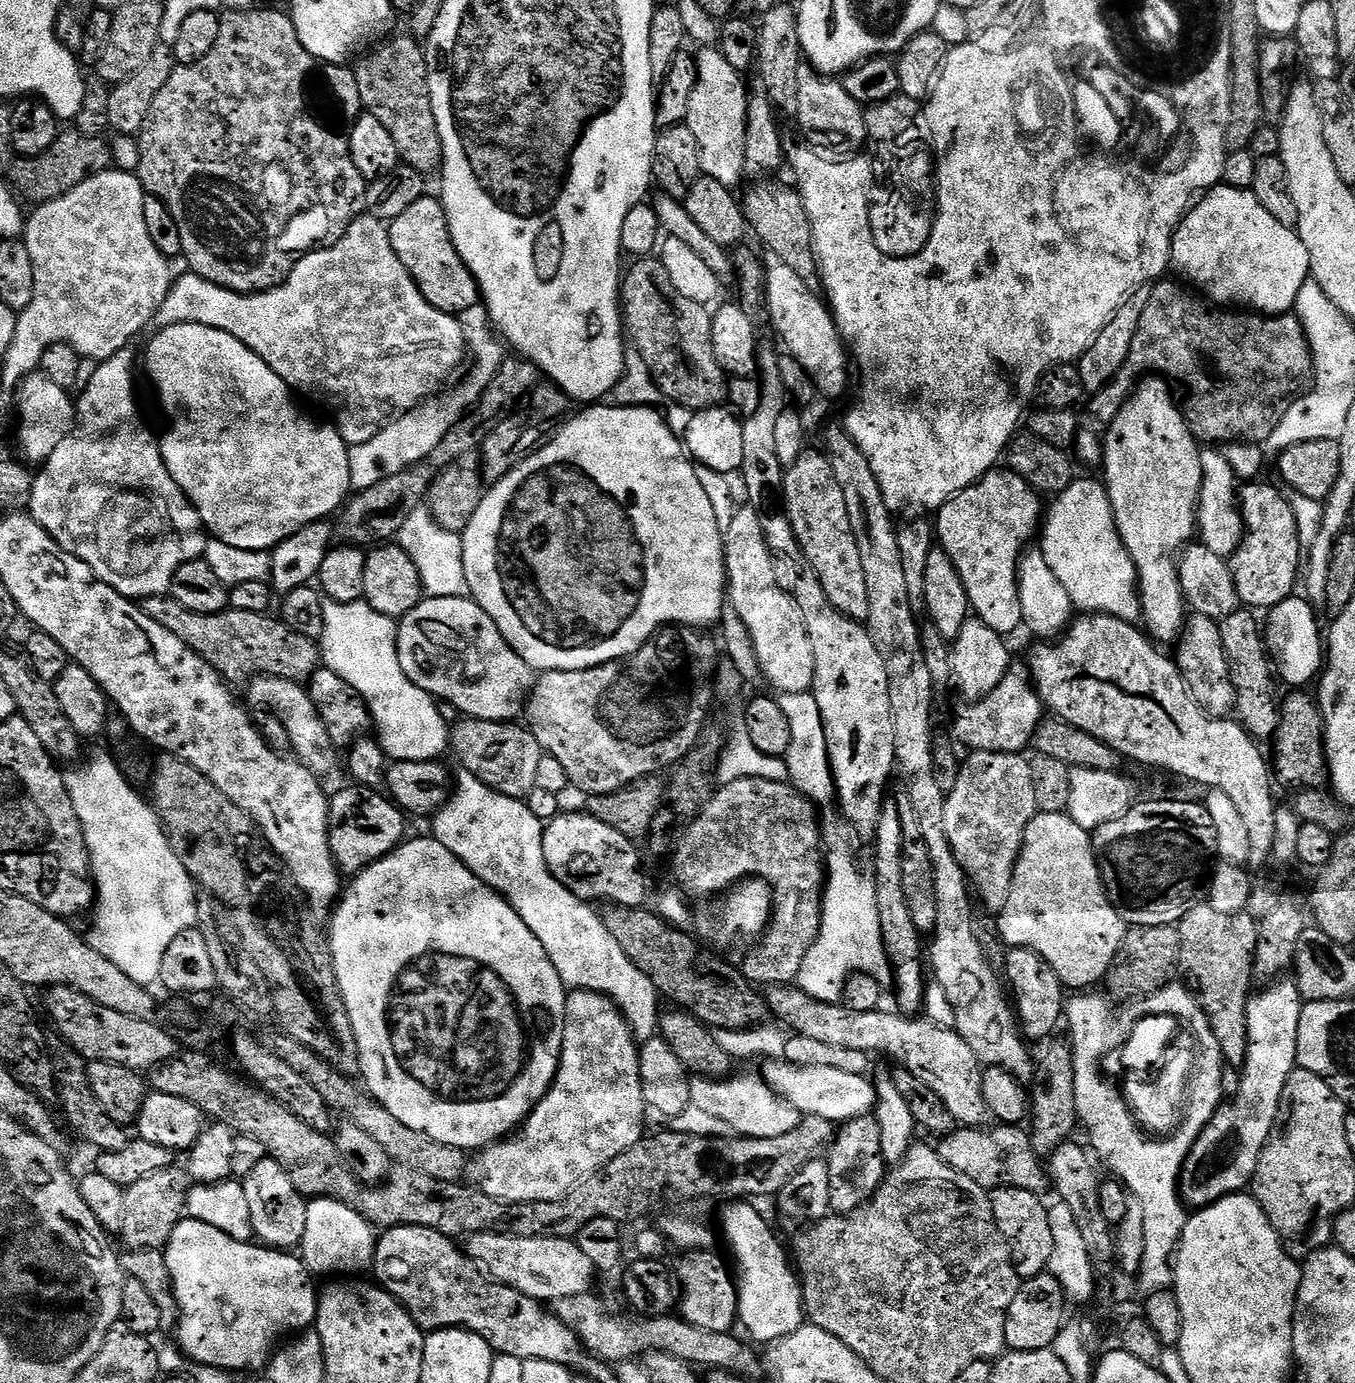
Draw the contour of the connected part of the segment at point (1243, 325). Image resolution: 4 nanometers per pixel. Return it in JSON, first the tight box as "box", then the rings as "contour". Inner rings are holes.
{"box":[1091,283,1314,446],"contour":[[[1157,283],[1152,288],[1150,302],[1146,302],[1146,310],[1142,310],[1132,349],[1122,370],[1102,390],[1091,393],[1093,418],[1101,420],[1101,425],[1111,424],[1120,413],[1120,407],[1132,395],[1138,381],[1149,374],[1155,374],[1169,381],[1177,380],[1188,387],[1181,390],[1180,396],[1178,392],[1178,403],[1184,421],[1197,441],[1208,446],[1227,446],[1233,442],[1267,442],[1314,372],[1312,351],[1302,322],[1294,314],[1265,316],[1249,314],[1244,310],[1221,310],[1179,283],[1164,283]]]}

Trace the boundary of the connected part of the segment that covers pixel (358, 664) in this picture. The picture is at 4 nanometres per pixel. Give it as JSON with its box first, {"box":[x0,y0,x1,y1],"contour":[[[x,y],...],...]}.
{"box":[318,599,450,761],"contour":[[[325,599],[324,613],[326,626],[323,636],[318,641],[323,667],[334,670],[338,678],[350,682],[350,686],[354,686],[356,693],[368,702],[368,714],[372,718],[375,731],[380,731],[378,739],[389,761],[440,760],[443,752],[447,753],[450,748],[450,724],[449,721],[444,721],[444,716],[440,713],[441,705],[436,697],[419,688],[414,682],[410,682],[410,678],[406,678],[406,670],[402,670],[402,662],[398,662],[397,621],[391,616],[378,614],[363,600],[343,604]]]}

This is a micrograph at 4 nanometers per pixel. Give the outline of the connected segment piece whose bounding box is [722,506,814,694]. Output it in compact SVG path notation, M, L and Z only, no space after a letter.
M751 506L737 507L734 518L730 518L730 530L722 533L724 538L724 570L726 573L726 596L730 601L730 607L738 610L738 614L742 618L742 622L746 622L746 630L750 632L750 638L754 644L754 654L758 654L758 666L760 667L760 675L772 688L776 688L777 693L785 692L786 694L798 694L811 689L814 682L814 649L810 646L810 634L806 634L806 622L802 618L802 610L798 610L798 602L794 598L790 598L790 594L786 594L786 590L782 590L782 586L778 586L778 582L774 578L774 566L770 558L770 550L766 546L766 537L762 535L762 525L758 514Z

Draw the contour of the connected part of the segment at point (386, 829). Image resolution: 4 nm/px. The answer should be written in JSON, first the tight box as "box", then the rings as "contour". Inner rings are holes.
{"box":[328,786,405,878],"contour":[[[351,786],[331,797],[328,805],[328,838],[332,857],[345,877],[354,878],[405,843],[405,813],[383,791]]]}

